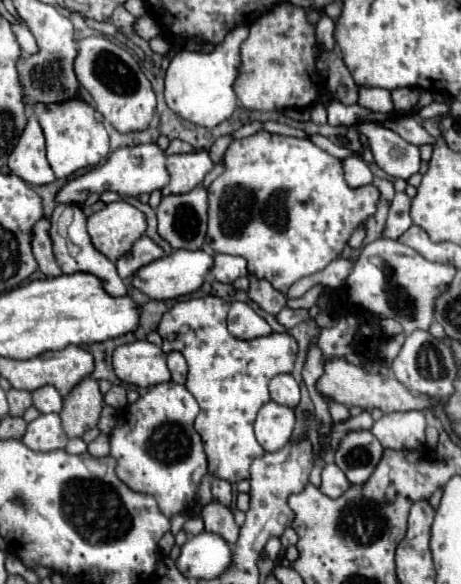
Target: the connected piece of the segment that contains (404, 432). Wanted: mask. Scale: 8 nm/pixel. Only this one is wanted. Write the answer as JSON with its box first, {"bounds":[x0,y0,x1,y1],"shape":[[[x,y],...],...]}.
{"bounds":[372,411,426,449],"shape":[[[421,411],[399,412],[382,415],[372,425],[372,435],[386,449],[422,449],[426,417]]]}

